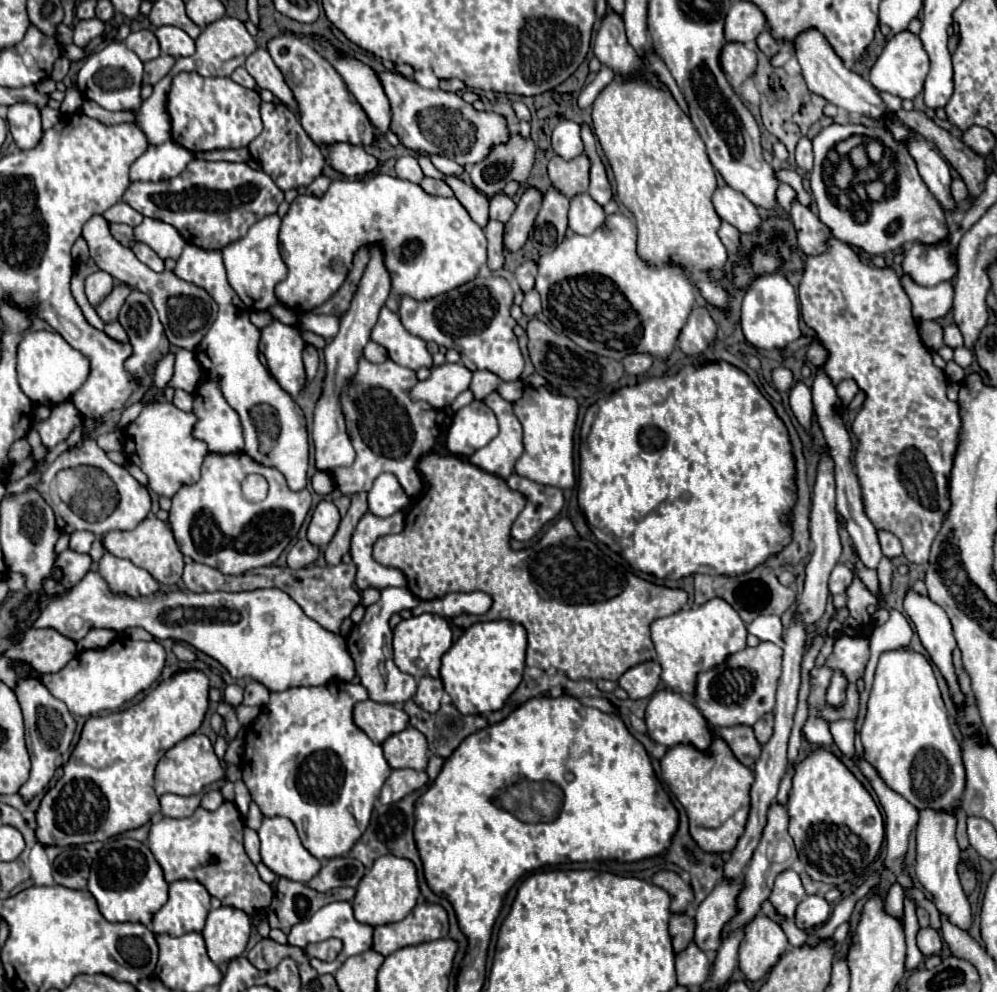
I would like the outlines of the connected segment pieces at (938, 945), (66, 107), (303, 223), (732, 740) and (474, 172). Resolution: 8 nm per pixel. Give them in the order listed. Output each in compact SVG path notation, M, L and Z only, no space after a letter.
M920 928L916 934L916 940L918 940L918 948L924 956L940 954L940 950L942 950L942 938L934 928Z
M72 80L72 86L70 86L68 92L66 92L66 98L64 98L64 102L62 102L60 112L64 112L64 114L74 112L80 104L82 104L82 94L76 90L76 80Z
M374 174L364 180L350 180L350 178L342 178L342 180L334 180L330 184L330 188L326 190L324 196L308 196L308 194L302 194L298 196L292 204L290 204L290 210L288 214L282 218L282 228L280 228L280 250L282 250L282 258L288 266L288 276L286 280L282 280L278 286L276 286L276 294L278 294L278 300L286 306L290 306L294 312L308 312L316 306L322 306L326 300L330 300L338 288L344 284L350 268L352 268L352 260L354 260L354 254L362 248L362 246L368 246L368 248L374 248L376 244L382 246L384 250L384 260L386 260L386 266L388 266L388 274L390 274L390 280L392 280L392 294L402 298L402 296L410 296L414 300L430 300L430 298L436 298L440 294L446 294L466 282L470 282L470 278L476 278L480 266L486 262L486 236L484 236L484 230L470 218L468 210L456 200L456 198L442 198L442 196L432 196L432 194L426 194L418 184L414 182L408 182L408 180L402 180L402 178L392 178L388 174Z
M732 726L732 728L726 728L726 730L718 728L716 732L718 732L718 736L722 736L728 742L734 756L742 764L746 764L750 768L754 766L762 746L758 746L758 740L754 738L754 730L750 726Z
M512 132L506 146L496 146L486 162L478 162L468 168L472 184L478 192L490 198L500 194L510 180L518 180L520 184L526 182L534 164L534 152L536 146L532 140L522 140L518 132Z

